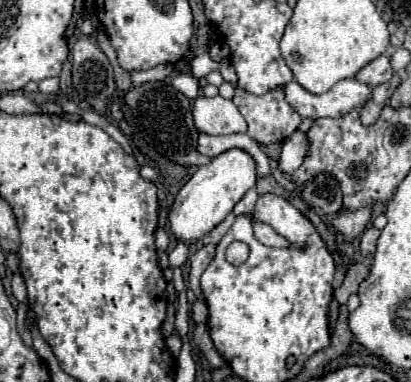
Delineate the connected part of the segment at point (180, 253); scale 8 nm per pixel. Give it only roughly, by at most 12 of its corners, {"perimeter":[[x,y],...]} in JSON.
{"perimeter":[[179,241],[169,253],[171,267],[181,267],[187,259],[189,245]]}

